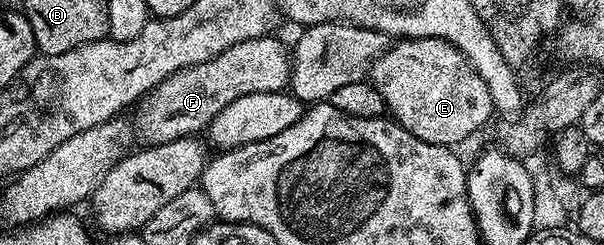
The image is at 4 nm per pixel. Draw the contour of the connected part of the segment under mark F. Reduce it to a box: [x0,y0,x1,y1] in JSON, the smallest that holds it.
[132,35,291,145]

